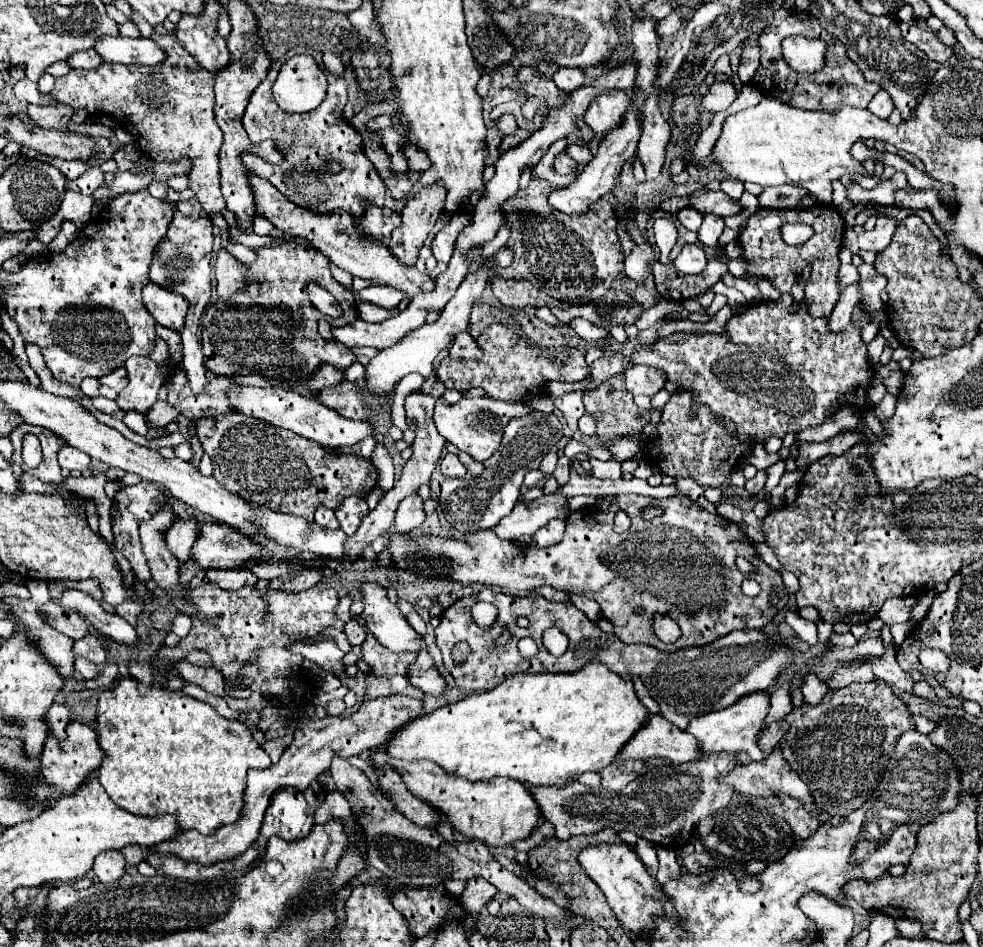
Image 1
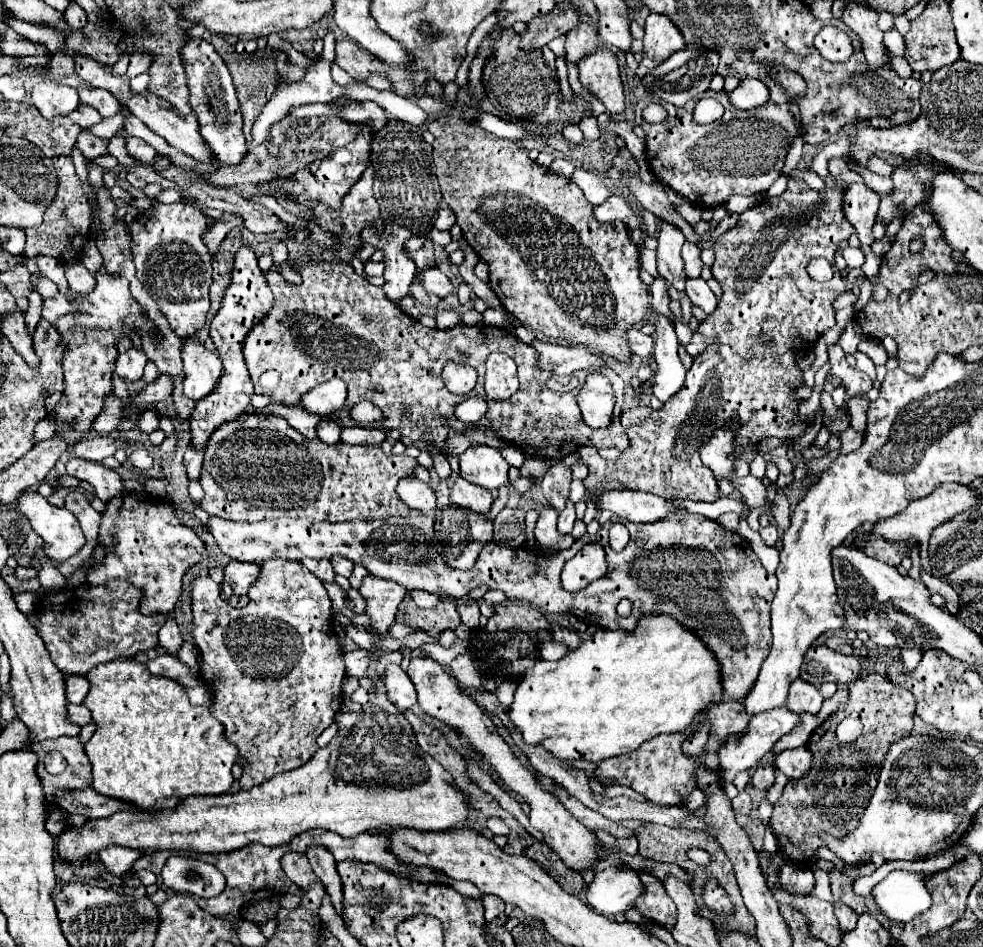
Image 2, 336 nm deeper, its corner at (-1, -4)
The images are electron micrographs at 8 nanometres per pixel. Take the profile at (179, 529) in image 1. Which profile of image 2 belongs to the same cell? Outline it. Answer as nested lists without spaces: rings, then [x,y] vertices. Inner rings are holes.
[[[168,617],[168,621],[162,625],[158,637],[160,637],[160,645],[162,645],[166,651],[170,651],[172,655],[176,655],[176,651],[178,651],[180,645],[184,643],[182,637],[180,637],[180,629],[178,629],[174,617]]]

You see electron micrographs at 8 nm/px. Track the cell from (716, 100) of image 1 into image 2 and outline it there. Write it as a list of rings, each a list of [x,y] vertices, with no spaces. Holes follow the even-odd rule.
[[[744,79],[732,93],[728,93],[728,99],[736,109],[754,109],[768,101],[768,87],[760,79]]]

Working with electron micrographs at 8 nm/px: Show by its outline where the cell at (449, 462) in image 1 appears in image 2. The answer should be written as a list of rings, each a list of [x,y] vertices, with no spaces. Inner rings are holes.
[[[458,477],[454,487],[452,487],[450,501],[454,505],[472,509],[476,513],[488,513],[494,497],[492,497],[492,493],[488,489],[480,489],[478,485],[472,485],[472,483],[464,481],[462,477]]]

